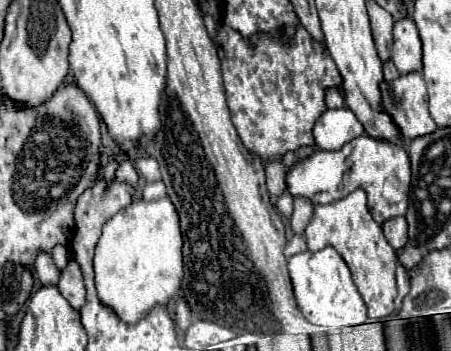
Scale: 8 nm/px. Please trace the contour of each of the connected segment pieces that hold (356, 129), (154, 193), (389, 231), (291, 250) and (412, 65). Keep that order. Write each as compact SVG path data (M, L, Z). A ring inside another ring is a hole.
M347 106L339 110L327 110L313 128L315 144L321 150L339 150L345 142L351 142L363 134L363 124Z
M159 180L159 182L151 182L145 186L143 190L143 198L145 200L153 200L153 198L163 198L167 196L167 190L165 190L165 184Z
M401 216L401 218L393 218L389 222L383 224L383 232L385 232L385 238L387 242L395 248L395 250L401 250L405 248L409 236L407 236L407 220Z
M295 234L295 236L291 238L291 242L287 244L287 248L285 248L285 256L291 258L293 254L299 254L299 252L305 252L305 250L307 250L305 238L303 238L301 234Z
M401 18L395 22L391 60L401 74L419 72L423 68L421 38L419 38L417 26L411 18Z

